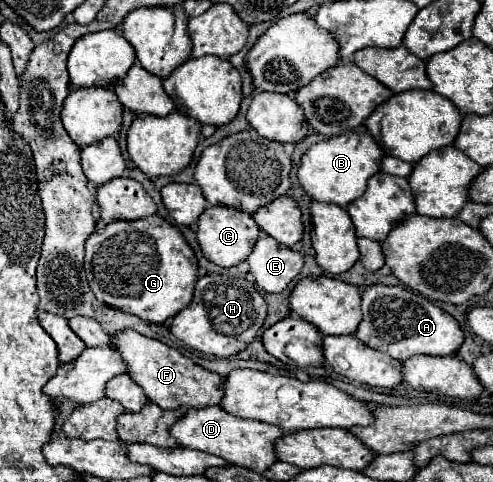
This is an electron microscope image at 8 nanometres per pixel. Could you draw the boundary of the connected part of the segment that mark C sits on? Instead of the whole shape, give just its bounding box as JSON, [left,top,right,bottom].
[196,206,260,268]

